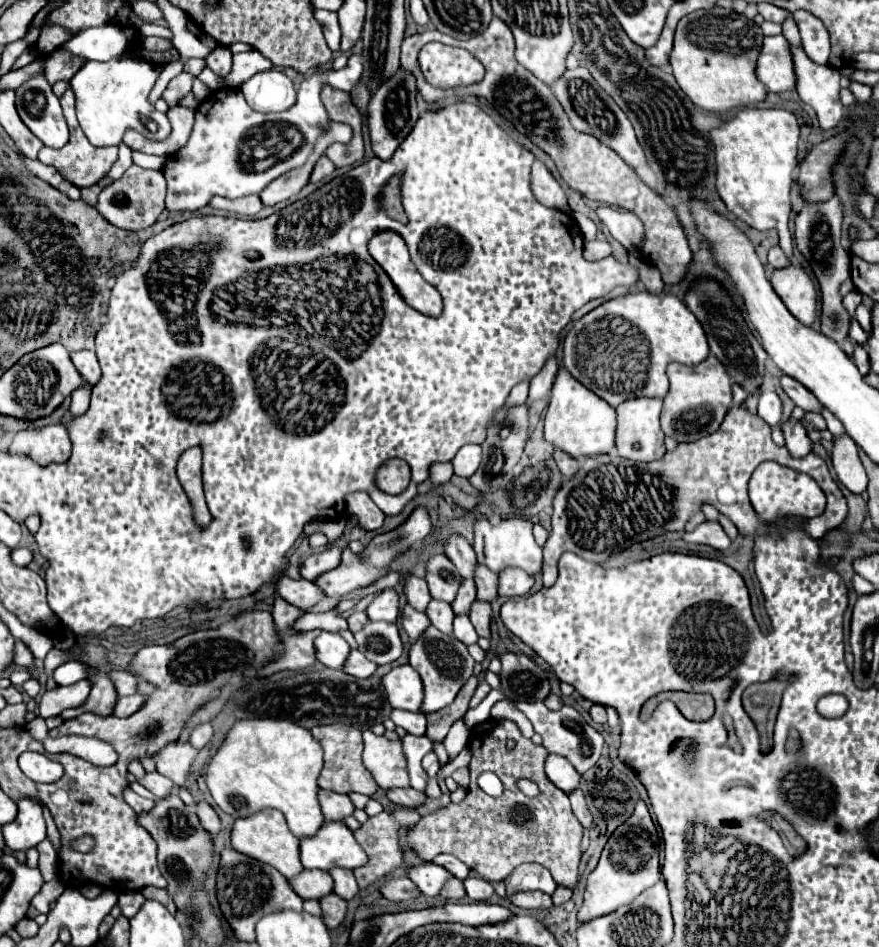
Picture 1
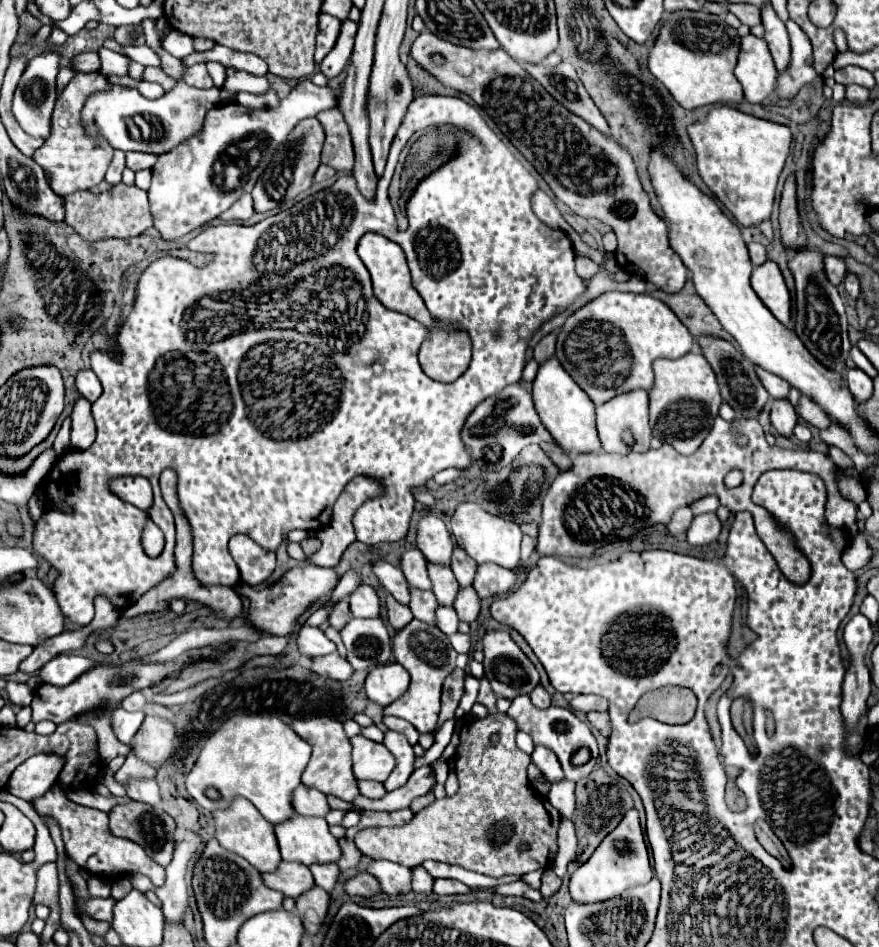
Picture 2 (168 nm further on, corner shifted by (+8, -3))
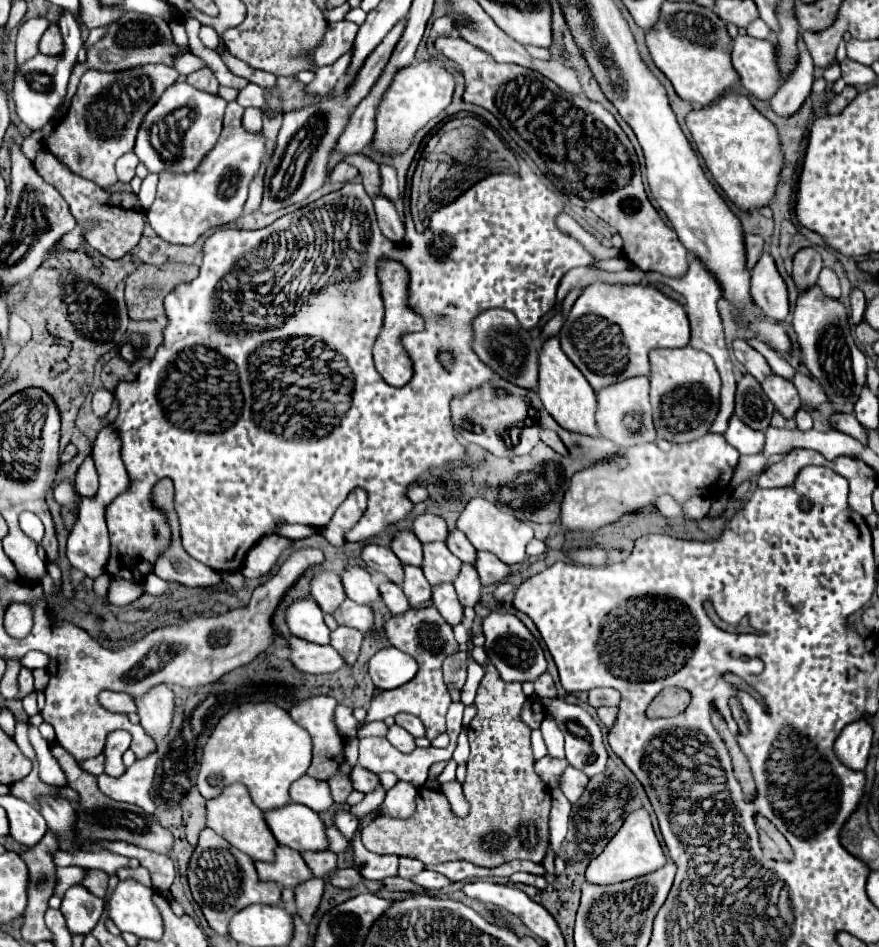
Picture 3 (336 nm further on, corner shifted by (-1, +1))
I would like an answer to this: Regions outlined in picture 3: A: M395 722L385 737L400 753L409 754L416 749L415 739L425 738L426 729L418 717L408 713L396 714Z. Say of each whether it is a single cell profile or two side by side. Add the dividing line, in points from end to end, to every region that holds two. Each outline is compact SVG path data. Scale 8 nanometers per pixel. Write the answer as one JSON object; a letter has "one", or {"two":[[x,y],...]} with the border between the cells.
{"A":{"two":[[395,724],[400,725],[414,739]]}}

